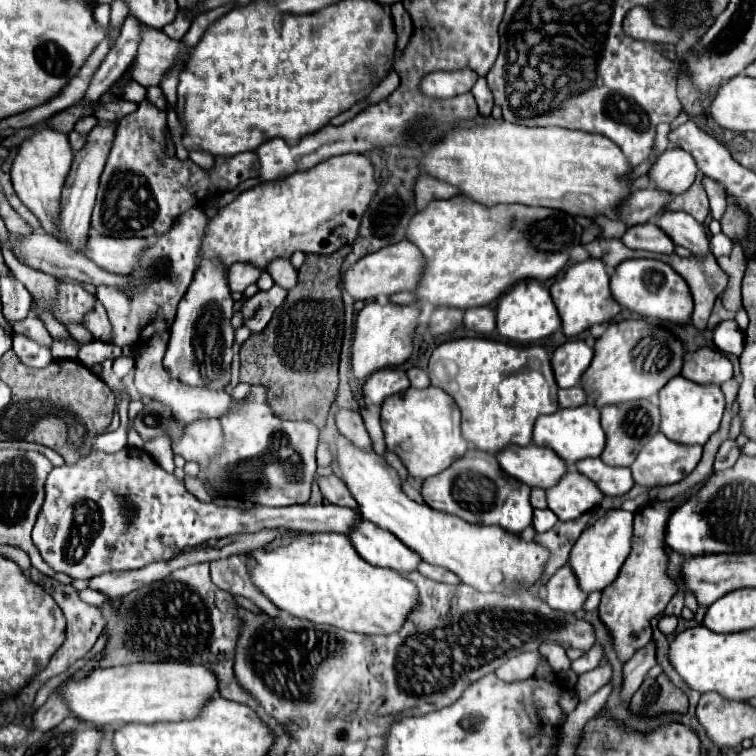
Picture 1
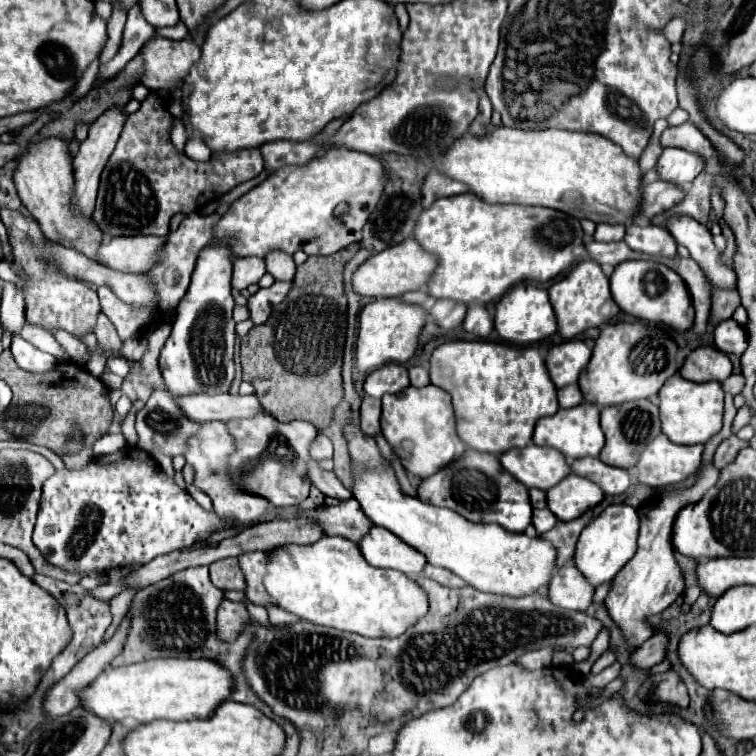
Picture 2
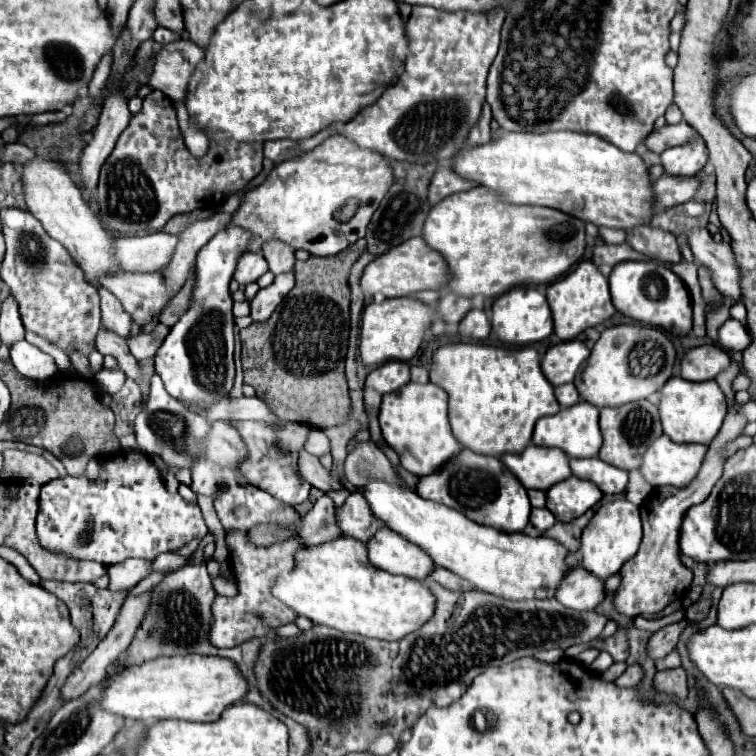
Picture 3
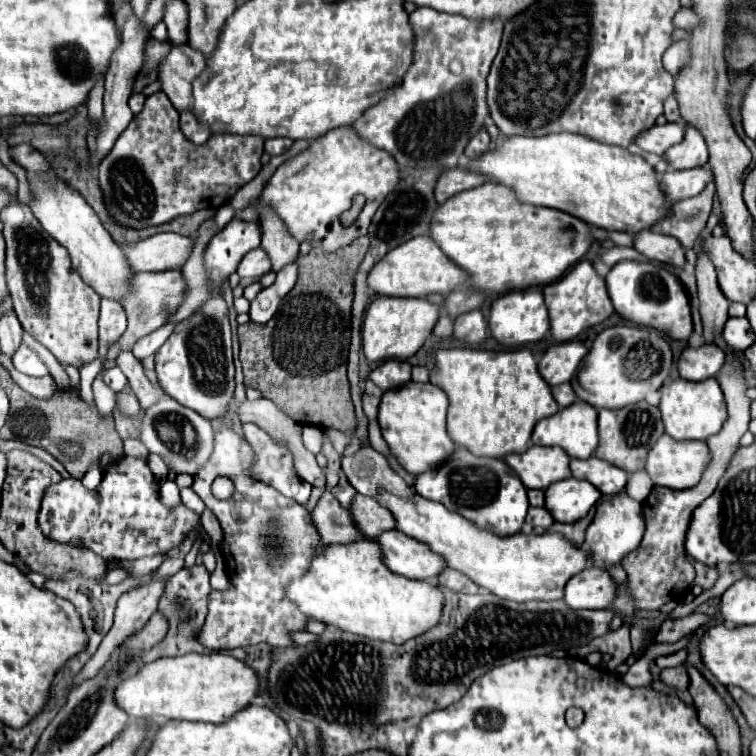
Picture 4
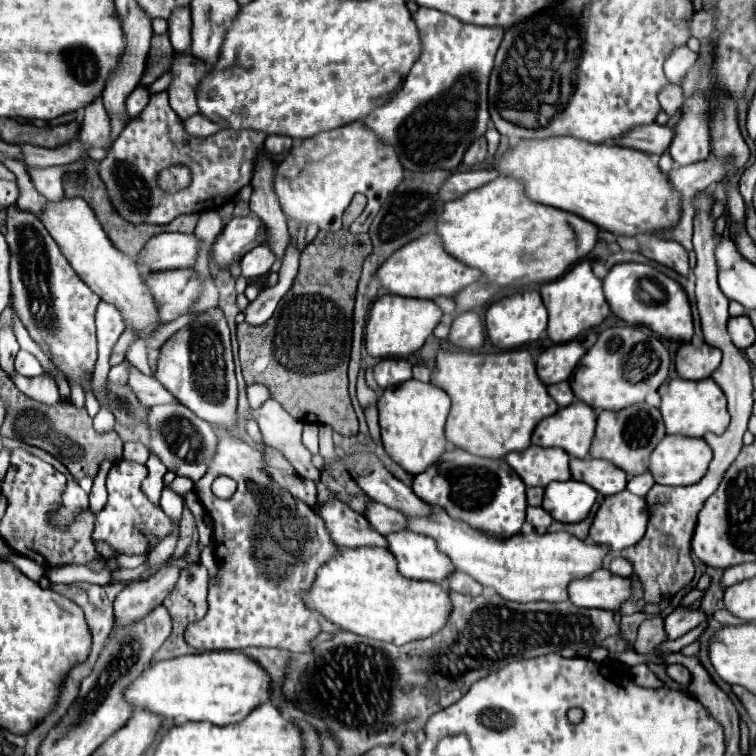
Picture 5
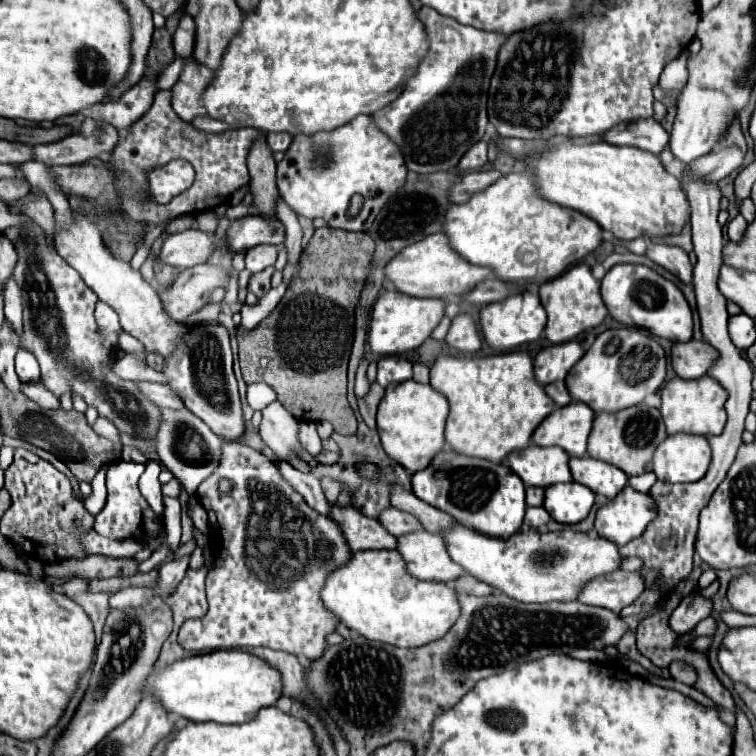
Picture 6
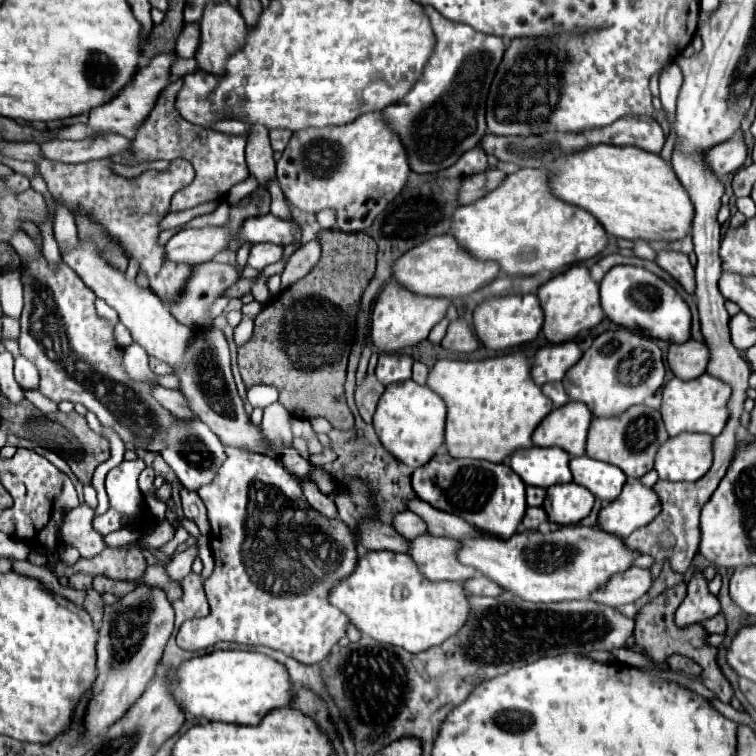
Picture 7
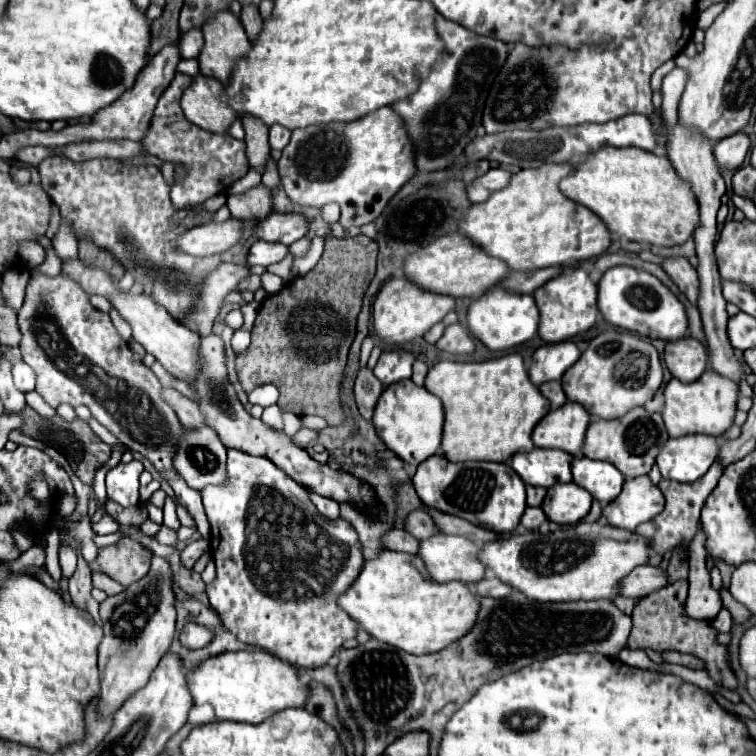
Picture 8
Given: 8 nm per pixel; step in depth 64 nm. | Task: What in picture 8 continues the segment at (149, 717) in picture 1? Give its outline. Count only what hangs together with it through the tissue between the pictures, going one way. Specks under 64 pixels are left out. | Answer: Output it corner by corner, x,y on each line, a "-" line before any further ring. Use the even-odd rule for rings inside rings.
264,650
224,652
208,658
196,670
188,672
188,688
194,704
212,704
220,720
252,724
260,724
264,718
286,708
304,708
310,698
310,688
300,680
298,670

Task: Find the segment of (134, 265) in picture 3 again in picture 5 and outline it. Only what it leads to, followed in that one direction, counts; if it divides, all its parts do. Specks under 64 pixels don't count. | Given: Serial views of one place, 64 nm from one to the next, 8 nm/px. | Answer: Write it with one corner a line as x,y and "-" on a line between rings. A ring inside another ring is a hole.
158,234
144,246
142,264
150,270
176,270
192,268
200,252
196,234

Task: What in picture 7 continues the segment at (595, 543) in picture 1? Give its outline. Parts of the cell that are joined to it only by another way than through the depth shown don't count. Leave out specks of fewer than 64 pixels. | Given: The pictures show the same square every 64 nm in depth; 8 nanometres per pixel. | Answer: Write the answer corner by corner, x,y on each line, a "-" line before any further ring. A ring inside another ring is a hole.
628,480
622,494
600,510
602,530
628,538
642,524
650,524
660,514
660,500
656,492
640,480

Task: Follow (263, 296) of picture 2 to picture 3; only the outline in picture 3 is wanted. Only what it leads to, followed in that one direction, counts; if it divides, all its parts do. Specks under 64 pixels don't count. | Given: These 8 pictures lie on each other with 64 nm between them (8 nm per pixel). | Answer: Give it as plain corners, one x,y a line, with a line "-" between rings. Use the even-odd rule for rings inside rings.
286,272
286,274
278,274
276,280
268,286
262,288
252,300
250,300
250,316
256,322
264,322
268,320
268,316
272,316
272,312
276,310
276,306
282,302
282,298
292,290
294,286
294,272

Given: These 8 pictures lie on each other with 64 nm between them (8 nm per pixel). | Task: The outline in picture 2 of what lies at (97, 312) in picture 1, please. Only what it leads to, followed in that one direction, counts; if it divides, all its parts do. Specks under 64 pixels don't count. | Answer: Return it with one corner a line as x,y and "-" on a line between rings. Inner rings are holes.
100,314
98,322
96,322
96,330
94,330
96,338
98,338
98,346
104,354
112,354
112,352
120,352
122,350
122,340
116,334
116,328
110,324
110,320

